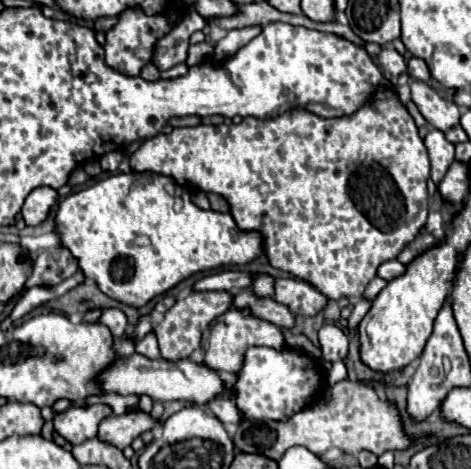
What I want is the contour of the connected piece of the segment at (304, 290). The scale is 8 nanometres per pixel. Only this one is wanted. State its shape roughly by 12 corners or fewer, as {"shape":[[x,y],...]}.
{"shape":[[276,278],[272,298],[314,316],[328,300],[308,282]]}

